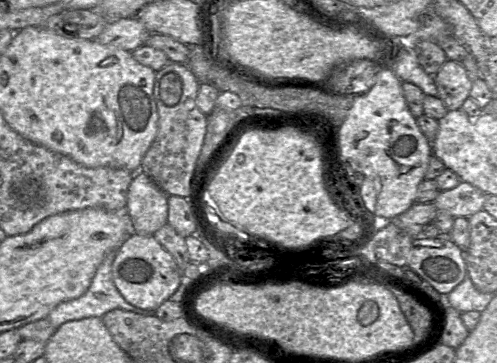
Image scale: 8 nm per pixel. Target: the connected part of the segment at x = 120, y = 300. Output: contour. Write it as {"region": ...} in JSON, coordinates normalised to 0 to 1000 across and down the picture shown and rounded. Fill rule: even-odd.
{"region":[[[221,694],[199,730],[177,799],[161,818],[115,840],[91,876],[115,909],[137,884],[181,873],[205,876],[215,860],[243,851],[284,860],[258,835],[233,793],[225,766],[225,725],[235,694]]]}

